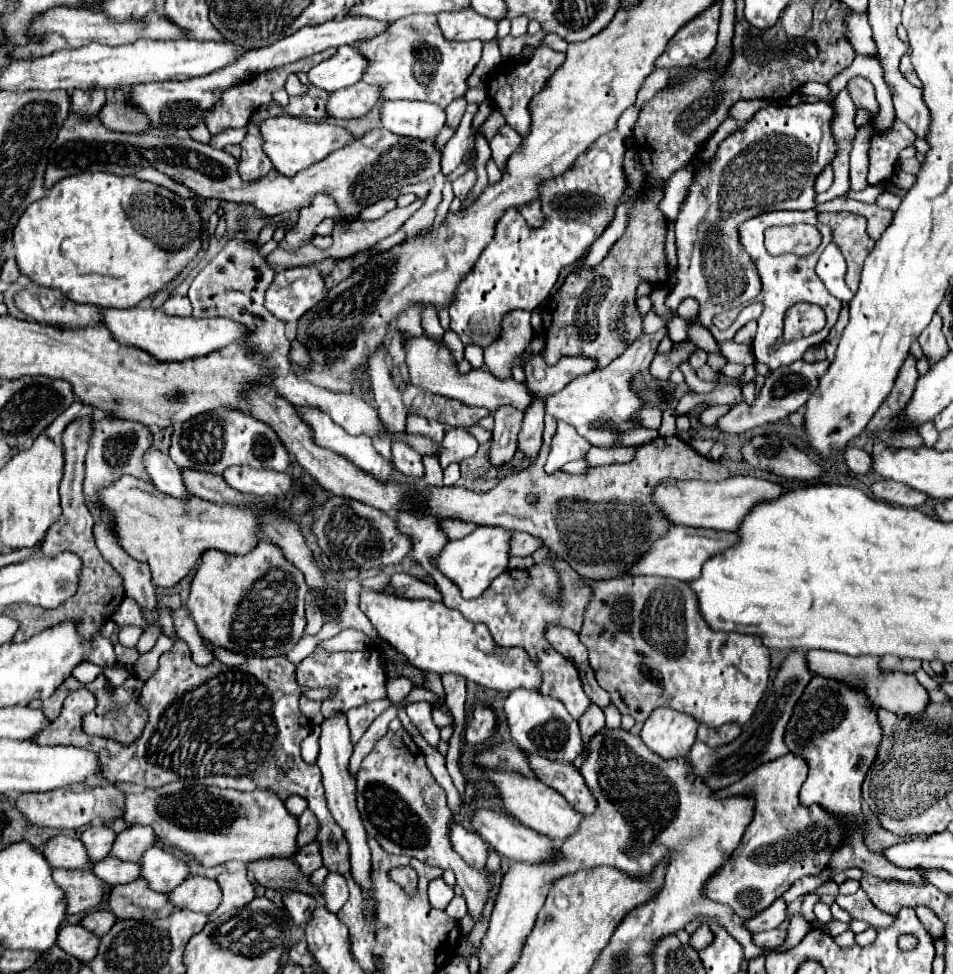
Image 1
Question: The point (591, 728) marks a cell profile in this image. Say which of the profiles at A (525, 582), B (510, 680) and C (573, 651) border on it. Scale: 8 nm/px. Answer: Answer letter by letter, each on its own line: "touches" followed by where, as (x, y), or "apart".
A: touches (585, 712)
B: apart
C: apart

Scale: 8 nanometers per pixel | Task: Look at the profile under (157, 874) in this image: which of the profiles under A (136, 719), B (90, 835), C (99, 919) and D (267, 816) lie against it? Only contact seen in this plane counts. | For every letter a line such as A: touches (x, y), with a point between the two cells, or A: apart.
A: apart
B: apart
C: apart
D: touches (170, 847)

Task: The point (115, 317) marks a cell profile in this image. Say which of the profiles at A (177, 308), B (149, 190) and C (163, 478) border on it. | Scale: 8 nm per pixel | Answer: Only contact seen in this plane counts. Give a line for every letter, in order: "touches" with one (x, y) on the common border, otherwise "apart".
A: touches (174, 315)
B: touches (119, 307)
C: apart

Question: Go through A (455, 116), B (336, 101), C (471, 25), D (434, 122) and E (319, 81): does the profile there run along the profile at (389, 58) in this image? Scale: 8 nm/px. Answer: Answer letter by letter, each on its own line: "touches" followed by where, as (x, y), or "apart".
A: touches (454, 99)
B: touches (372, 84)
C: touches (452, 39)
D: touches (416, 100)
E: touches (363, 59)

